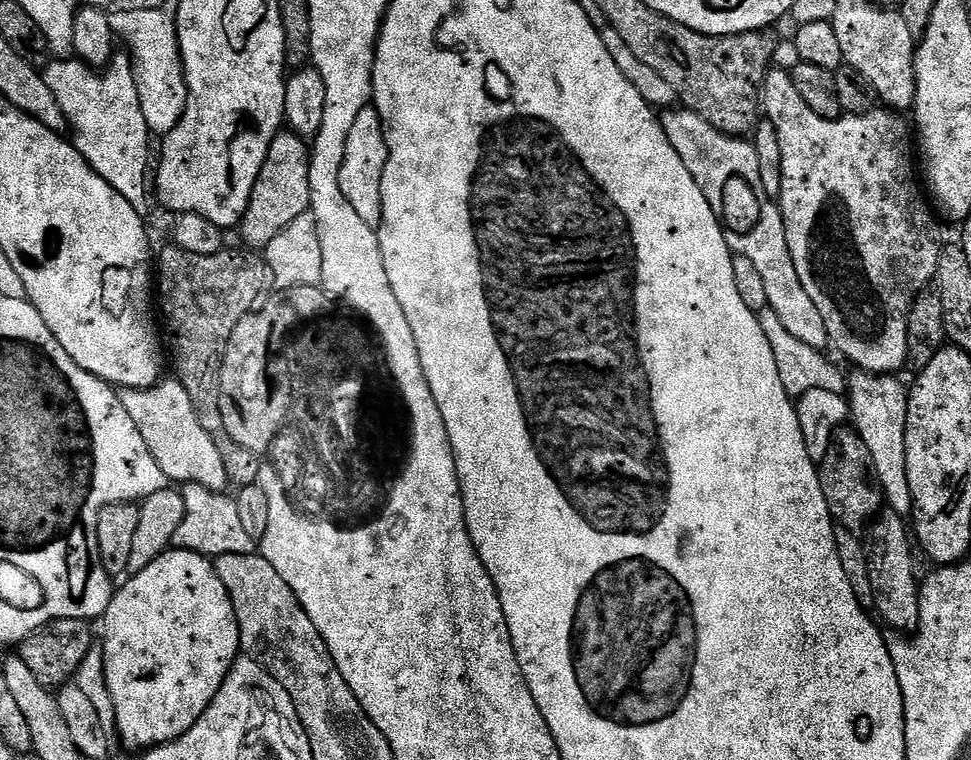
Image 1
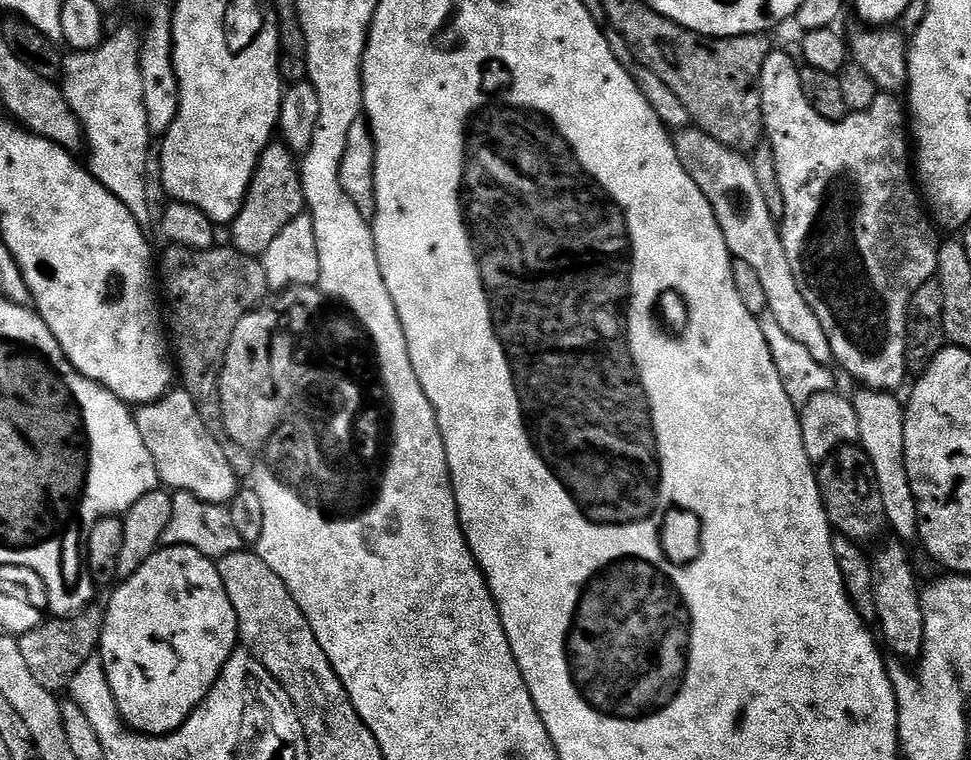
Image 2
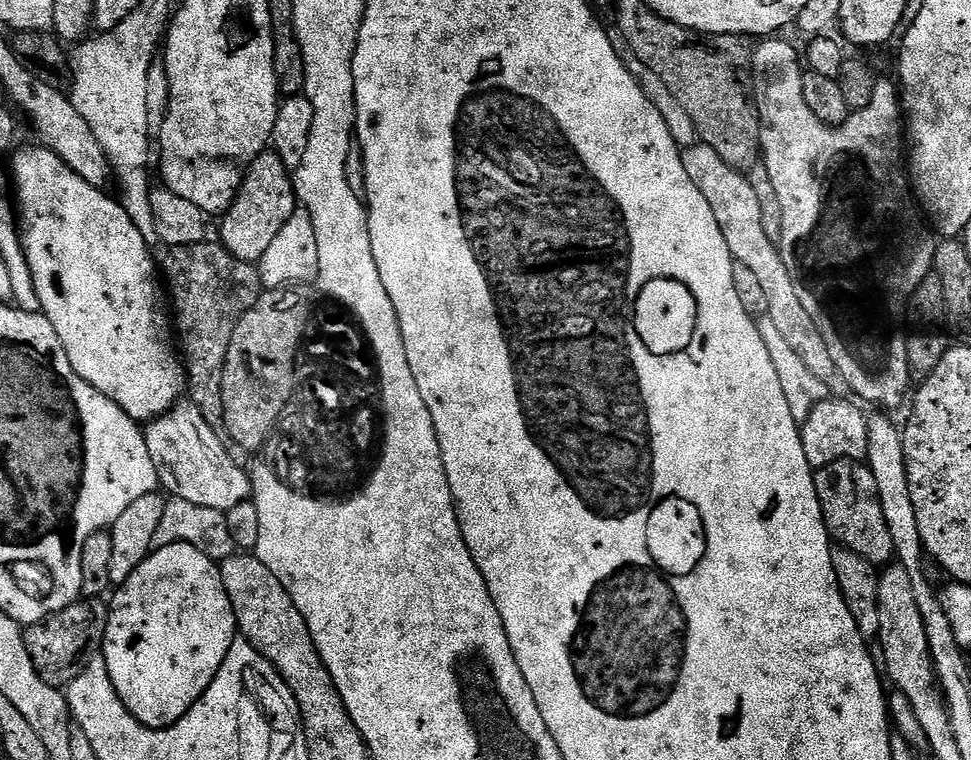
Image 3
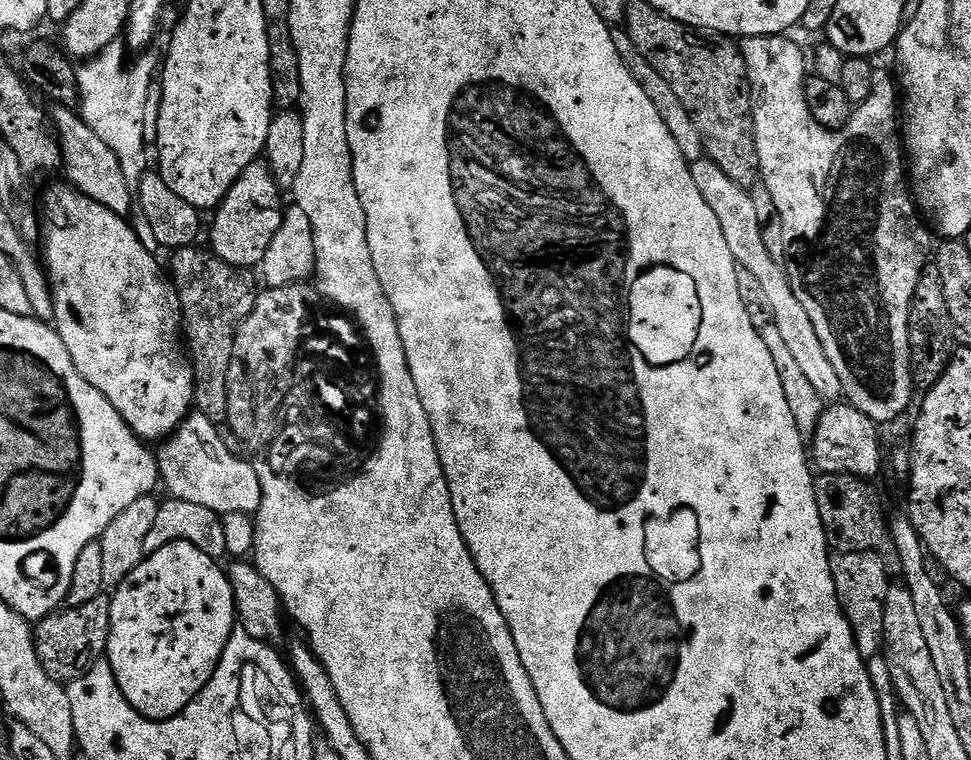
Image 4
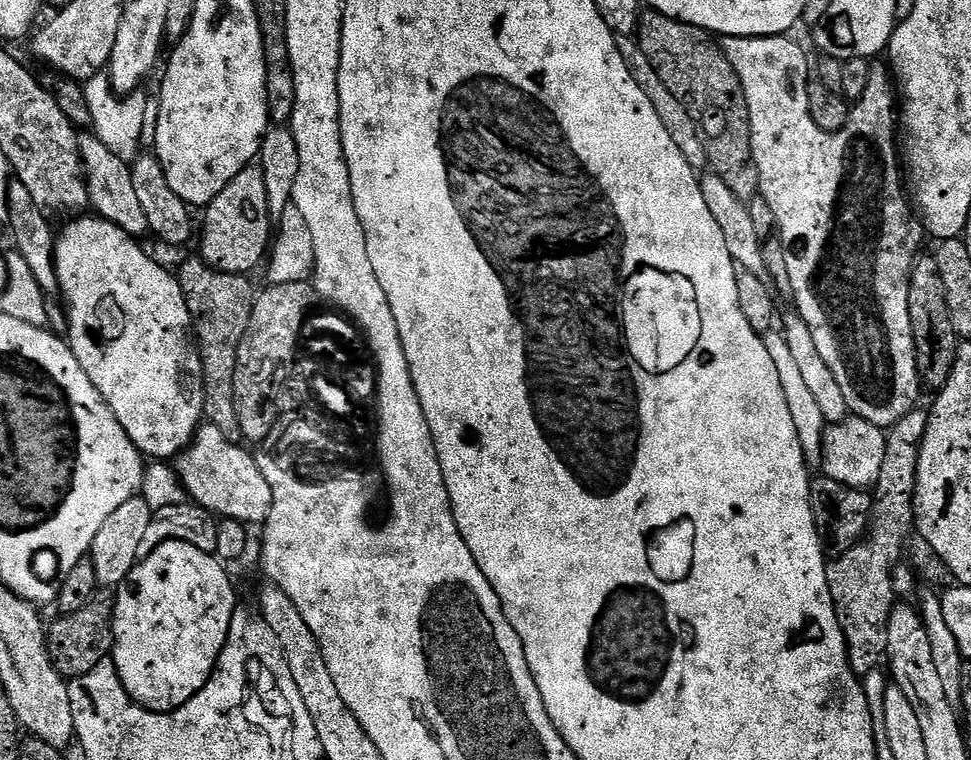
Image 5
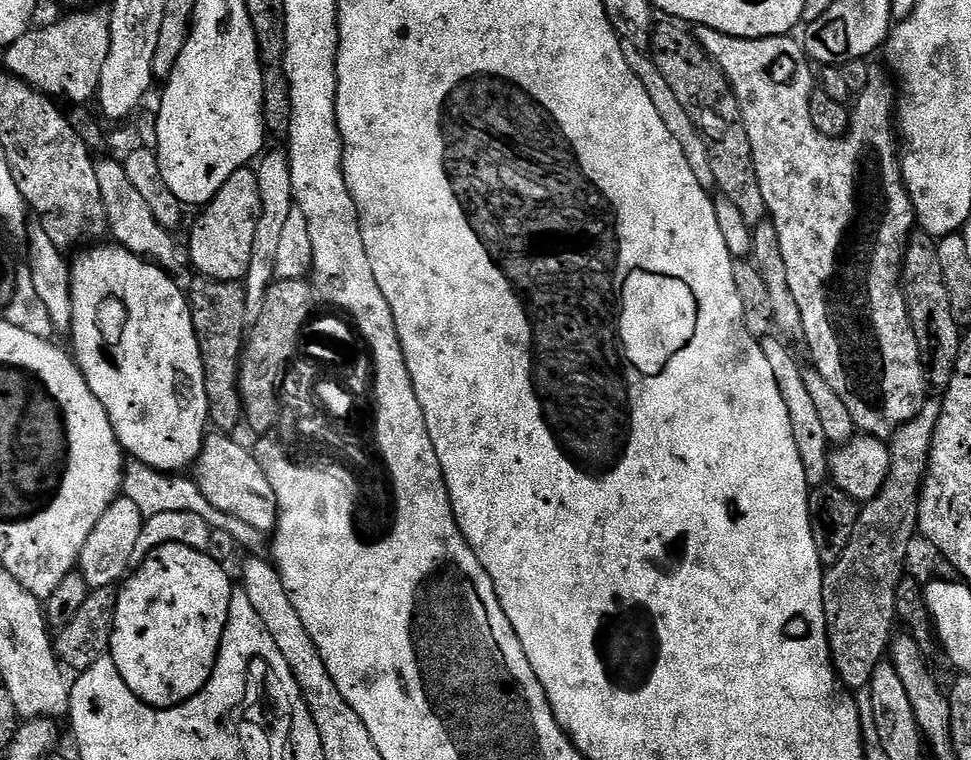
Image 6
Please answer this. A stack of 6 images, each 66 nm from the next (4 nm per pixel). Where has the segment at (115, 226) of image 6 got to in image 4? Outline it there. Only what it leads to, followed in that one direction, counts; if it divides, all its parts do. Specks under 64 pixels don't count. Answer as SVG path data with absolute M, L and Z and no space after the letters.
M53 107L50 112L50 124L60 142L62 168L63 171L68 171L67 183L76 191L86 194L86 198L94 198L94 202L106 206L106 210L114 210L114 214L127 217L128 211L131 208L133 211L134 208L134 188L126 182L118 155L94 134L94 130L83 120L79 111Z

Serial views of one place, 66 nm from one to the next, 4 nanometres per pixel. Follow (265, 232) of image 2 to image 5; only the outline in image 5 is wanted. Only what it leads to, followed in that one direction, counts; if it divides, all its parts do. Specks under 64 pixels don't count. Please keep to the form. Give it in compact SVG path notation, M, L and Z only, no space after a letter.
M258 166L242 169L203 209L204 229L199 229L200 252L205 264L230 274L252 274L265 263L274 236L274 218L270 214L270 202L266 200L266 182Z

